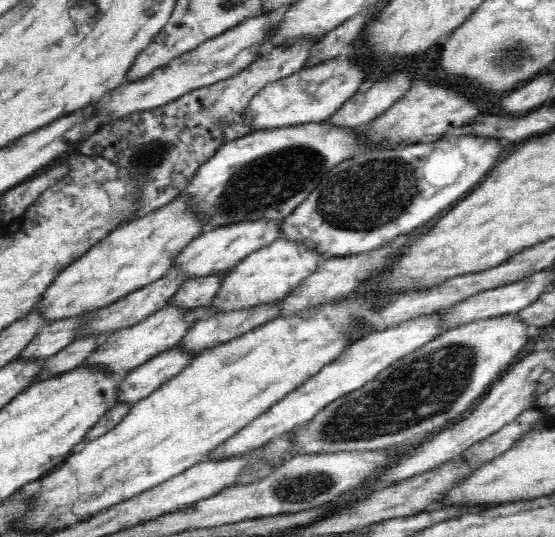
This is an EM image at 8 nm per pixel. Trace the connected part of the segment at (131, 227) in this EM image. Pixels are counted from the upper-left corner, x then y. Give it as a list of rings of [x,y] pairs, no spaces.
[[[183,191],[170,203],[158,206],[152,213],[118,225],[81,258],[66,266],[34,308],[43,313],[48,323],[97,312],[130,292],[163,278],[183,248],[206,230],[203,228],[205,224],[207,221],[197,213],[193,205],[193,197]]]

